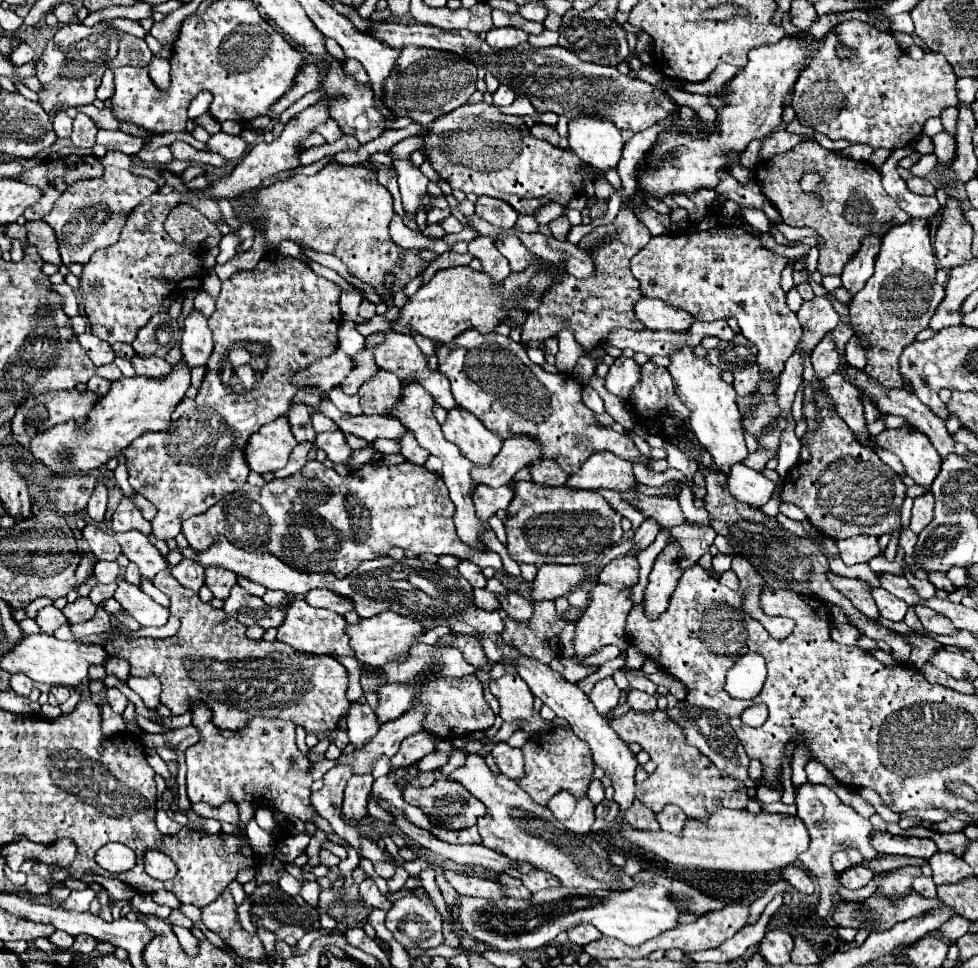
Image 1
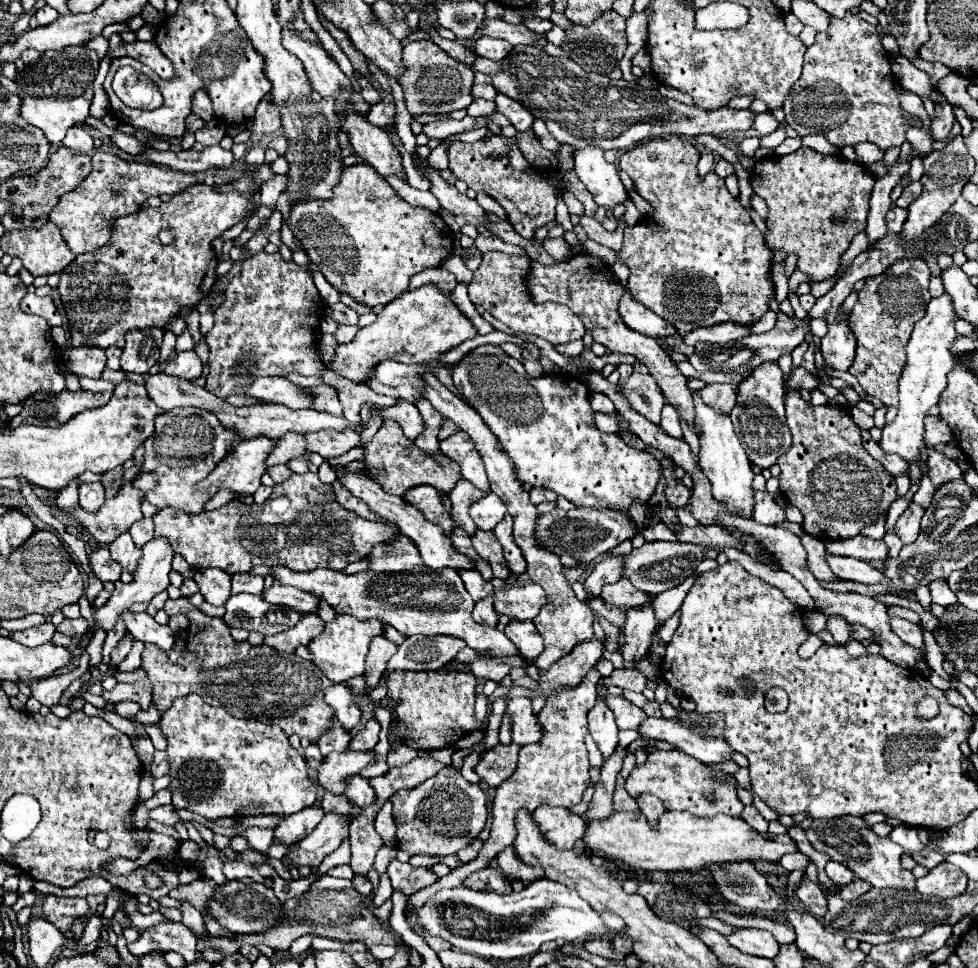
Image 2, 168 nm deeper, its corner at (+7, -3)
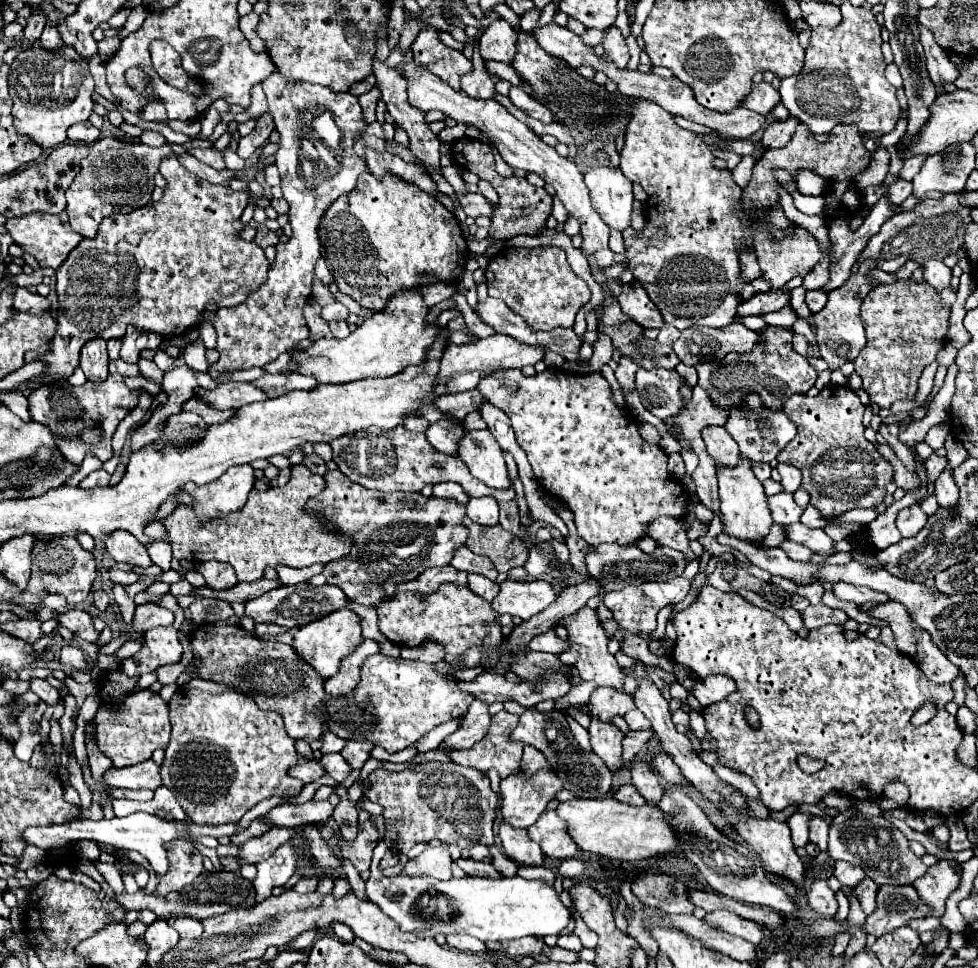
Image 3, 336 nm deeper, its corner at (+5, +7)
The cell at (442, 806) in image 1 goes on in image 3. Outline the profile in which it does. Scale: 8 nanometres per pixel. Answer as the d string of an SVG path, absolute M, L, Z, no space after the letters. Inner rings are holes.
M411 768L403 772L387 772L373 770L369 774L371 788L367 790L367 798L385 808L385 842L391 850L407 854L419 842L441 840L441 844L455 844L459 848L471 848L475 842L485 846L493 844L493 820L497 794L489 786L487 774L479 770L467 770L463 774L443 772L439 768Z

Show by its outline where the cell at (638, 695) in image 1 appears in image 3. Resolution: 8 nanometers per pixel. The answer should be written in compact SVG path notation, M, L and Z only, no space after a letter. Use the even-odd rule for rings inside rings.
M597 688L589 698L589 706L591 716L601 718L603 722L613 720L615 716L625 716L629 710L637 708L631 694L613 688Z

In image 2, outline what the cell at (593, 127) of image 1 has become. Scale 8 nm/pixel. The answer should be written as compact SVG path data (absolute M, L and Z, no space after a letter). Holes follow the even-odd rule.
M587 146L575 152L575 174L591 192L597 206L603 206L607 212L613 212L615 206L629 198L615 164L605 162L601 148Z

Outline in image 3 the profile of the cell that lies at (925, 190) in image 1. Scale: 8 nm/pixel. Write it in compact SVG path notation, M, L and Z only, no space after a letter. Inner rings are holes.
M897 180L897 182L891 184L891 188L889 188L889 200L891 200L893 204L901 204L901 202L905 202L905 200L911 196L911 192L913 192L911 182L907 182L907 180Z

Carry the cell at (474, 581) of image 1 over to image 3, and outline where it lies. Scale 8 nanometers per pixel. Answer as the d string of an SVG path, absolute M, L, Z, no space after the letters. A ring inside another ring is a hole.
M469 574L469 590L473 590L475 594L479 594L485 600L493 600L495 594L499 592L499 584L481 576L481 574Z

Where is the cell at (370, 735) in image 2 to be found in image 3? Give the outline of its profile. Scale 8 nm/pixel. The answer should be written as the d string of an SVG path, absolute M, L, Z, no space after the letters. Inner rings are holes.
M347 742L347 746L341 750L341 756L351 764L351 768L361 768L365 760L369 758L369 752L373 750L373 742Z

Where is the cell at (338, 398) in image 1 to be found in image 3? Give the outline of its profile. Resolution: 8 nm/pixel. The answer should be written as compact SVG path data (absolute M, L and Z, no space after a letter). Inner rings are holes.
M265 374L253 382L259 386L269 398L293 392L293 390L313 390L317 386L317 378L309 378L305 374Z

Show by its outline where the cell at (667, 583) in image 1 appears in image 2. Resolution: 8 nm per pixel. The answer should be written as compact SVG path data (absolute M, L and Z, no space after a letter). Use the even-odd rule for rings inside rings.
M647 604L647 608L639 608L639 612L627 612L627 620L623 626L625 644L621 648L623 668L635 668L635 664L647 656L655 626L657 620L653 614L653 604Z

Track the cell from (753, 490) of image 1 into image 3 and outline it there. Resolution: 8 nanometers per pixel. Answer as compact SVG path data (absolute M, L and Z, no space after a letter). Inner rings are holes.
M779 492L779 494L773 494L773 496L767 496L767 502L769 502L771 518L779 524L799 522L799 516L803 514L803 508L795 504L793 494Z

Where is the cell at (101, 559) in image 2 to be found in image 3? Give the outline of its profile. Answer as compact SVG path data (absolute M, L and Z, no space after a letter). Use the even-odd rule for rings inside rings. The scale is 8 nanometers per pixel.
M115 564L113 568L109 568L109 578L111 582L119 582L123 586L137 582L137 574L131 570L129 564Z

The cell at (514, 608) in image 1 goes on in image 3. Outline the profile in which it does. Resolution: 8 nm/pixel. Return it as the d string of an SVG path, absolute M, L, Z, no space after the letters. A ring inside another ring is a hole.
M545 630L545 634L537 634L537 638L531 638L527 644L529 650L539 650L539 652L551 652L551 654L561 654L569 648L567 642L559 640L555 630Z

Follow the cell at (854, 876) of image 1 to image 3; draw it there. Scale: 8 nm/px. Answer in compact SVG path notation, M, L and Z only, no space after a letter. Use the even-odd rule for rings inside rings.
M863 878L863 880L853 888L853 892L855 892L857 900L861 902L865 914L871 914L871 912L875 910L875 894L877 894L877 888L879 888L879 886L877 886L871 878Z

